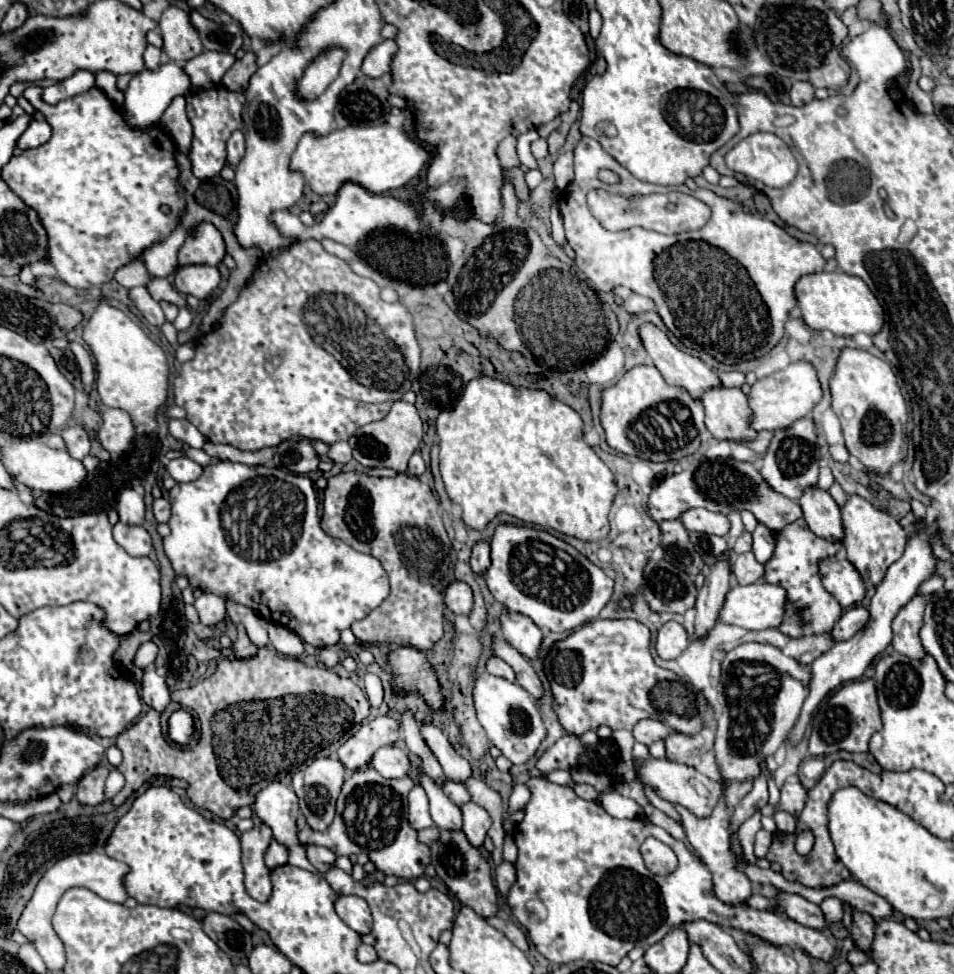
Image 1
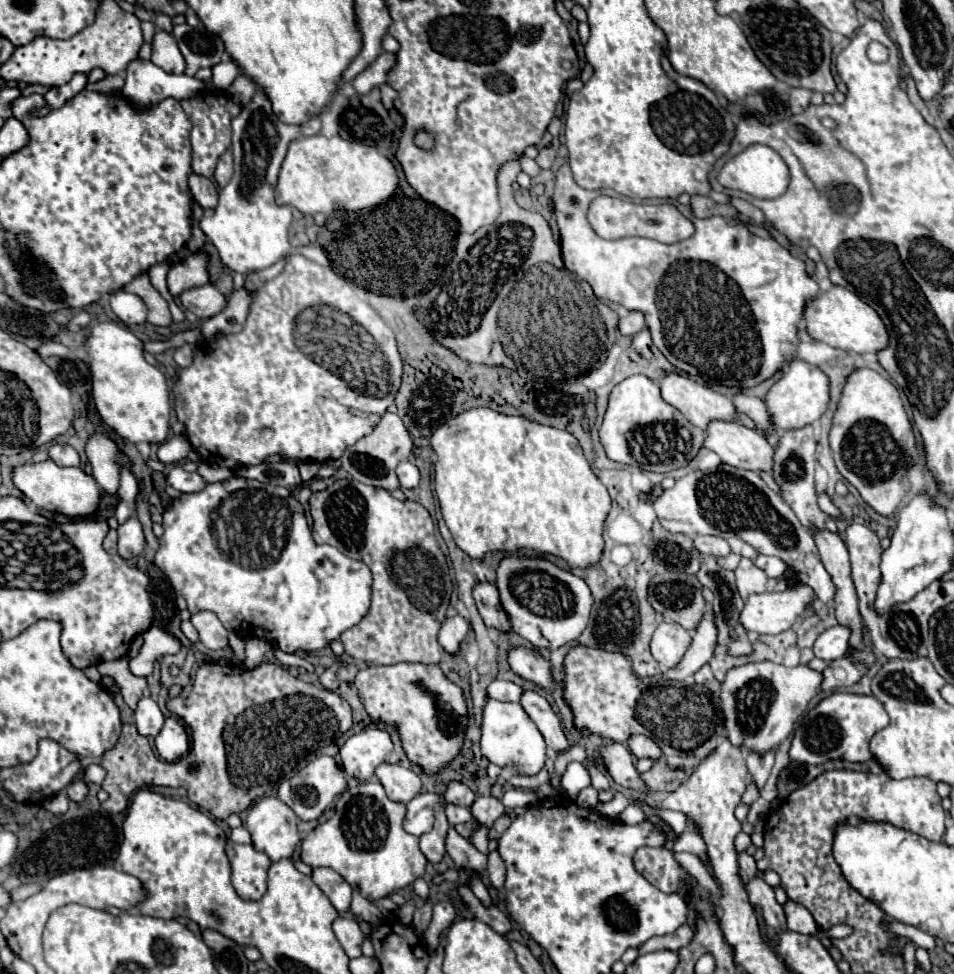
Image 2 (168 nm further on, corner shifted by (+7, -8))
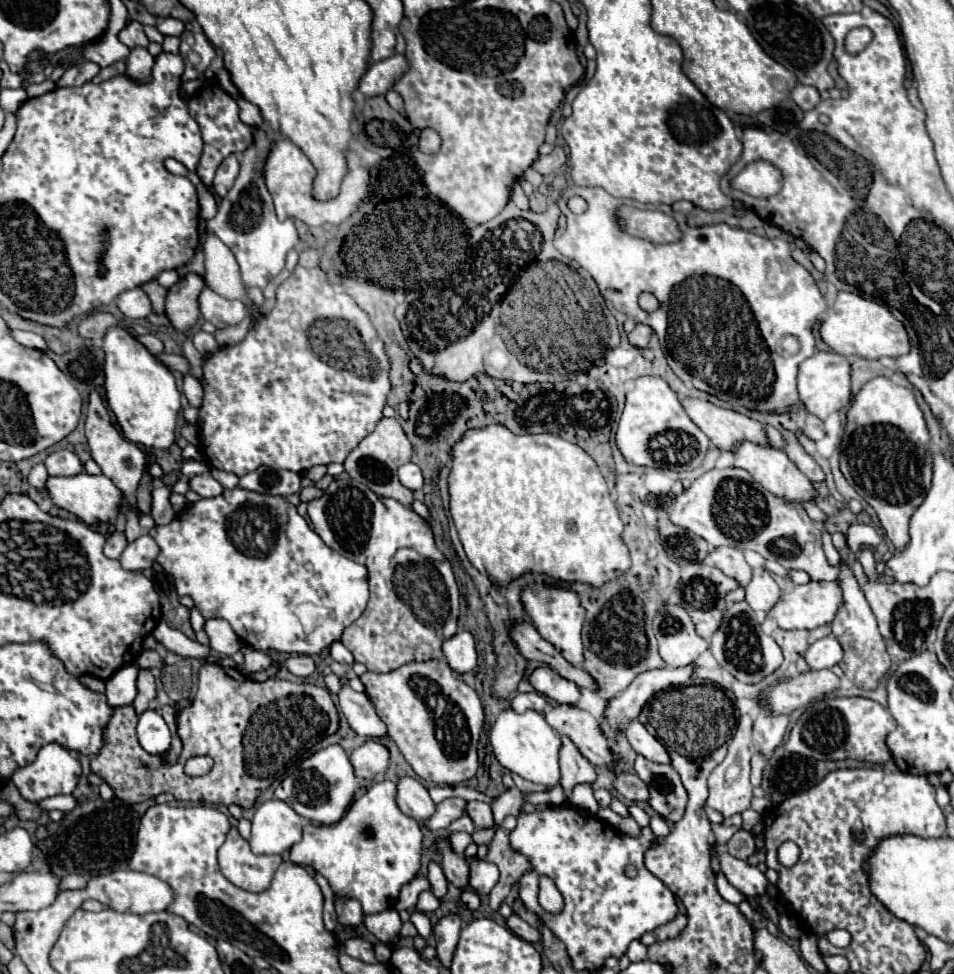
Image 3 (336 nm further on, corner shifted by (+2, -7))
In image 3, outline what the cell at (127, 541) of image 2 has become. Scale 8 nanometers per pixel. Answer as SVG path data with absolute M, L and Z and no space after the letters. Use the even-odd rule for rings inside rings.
M144 533L126 545L126 549L122 551L120 563L128 571L142 571L142 569L148 569L152 565L158 551L160 549L158 549L156 541L148 533Z

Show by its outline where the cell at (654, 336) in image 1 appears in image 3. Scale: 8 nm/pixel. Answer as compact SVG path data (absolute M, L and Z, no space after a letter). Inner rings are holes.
M684 397L680 403L686 409L688 417L720 449L732 451L734 445L744 439L766 445L766 435L764 435L762 425L756 419L752 419L750 415L738 413L726 407L718 407L698 397Z

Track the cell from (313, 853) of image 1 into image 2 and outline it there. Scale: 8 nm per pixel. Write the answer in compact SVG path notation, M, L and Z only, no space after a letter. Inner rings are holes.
M315 868L311 878L325 892L325 896L331 900L331 904L339 914L349 912L353 890L337 872L333 872L331 868Z

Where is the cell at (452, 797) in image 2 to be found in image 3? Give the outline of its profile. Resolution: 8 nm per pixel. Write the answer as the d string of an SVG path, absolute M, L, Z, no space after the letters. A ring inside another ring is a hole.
M468 801L466 803L466 813L470 815L470 819L474 821L476 827L492 827L494 819L492 819L492 811L488 803L482 801Z

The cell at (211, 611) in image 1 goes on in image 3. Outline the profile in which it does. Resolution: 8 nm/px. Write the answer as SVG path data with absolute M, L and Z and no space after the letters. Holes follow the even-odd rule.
M208 619L204 623L204 631L210 637L210 647L220 655L232 655L242 647L242 641L238 639L230 623L226 623L226 619Z

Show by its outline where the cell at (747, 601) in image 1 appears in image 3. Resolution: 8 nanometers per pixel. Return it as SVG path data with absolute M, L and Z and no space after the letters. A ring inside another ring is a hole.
M810 581L806 585L796 585L792 591L784 593L774 607L770 607L768 617L778 623L780 629L814 629L832 623L838 607L842 603L842 591L836 581Z

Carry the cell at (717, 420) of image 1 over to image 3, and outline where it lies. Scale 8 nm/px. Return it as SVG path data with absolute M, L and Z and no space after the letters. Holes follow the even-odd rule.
M742 441L738 443L738 447L734 447L734 465L740 469L746 469L758 483L762 483L768 491L772 491L778 497L784 497L786 501L804 501L804 499L814 499L814 487L808 481L808 477L804 473L798 471L798 467L786 457L786 453L782 449L776 449L772 445L758 445L758 443L750 443L750 441Z

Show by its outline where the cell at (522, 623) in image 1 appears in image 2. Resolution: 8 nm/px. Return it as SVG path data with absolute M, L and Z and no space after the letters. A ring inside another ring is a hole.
M513 648L509 652L509 664L517 676L521 676L527 682L533 682L539 688L551 688L555 684L549 660L531 650Z

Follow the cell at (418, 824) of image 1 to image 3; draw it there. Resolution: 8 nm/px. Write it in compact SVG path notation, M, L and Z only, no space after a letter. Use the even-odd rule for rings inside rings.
M444 799L442 803L436 805L436 811L430 819L426 819L426 823L422 823L424 827L438 831L438 829L446 829L454 819L458 819L464 813L466 801L464 799Z

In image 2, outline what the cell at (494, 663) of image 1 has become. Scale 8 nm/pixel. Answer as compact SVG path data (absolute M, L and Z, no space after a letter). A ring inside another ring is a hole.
M493 680L487 692L493 700L499 700L499 702L519 702L523 696L521 686L517 686L515 682L505 682L505 680Z

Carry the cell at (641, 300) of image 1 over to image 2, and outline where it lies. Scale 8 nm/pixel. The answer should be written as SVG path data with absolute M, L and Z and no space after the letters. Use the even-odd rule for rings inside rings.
M629 312L625 318L619 320L619 330L623 336L635 336L645 328L645 318L641 312Z

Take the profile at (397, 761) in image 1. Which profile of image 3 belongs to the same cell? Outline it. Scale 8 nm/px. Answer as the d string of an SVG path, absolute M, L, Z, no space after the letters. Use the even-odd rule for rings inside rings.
M400 777L396 783L396 803L402 813L424 821L434 813L434 801L428 795L428 789L414 777Z

